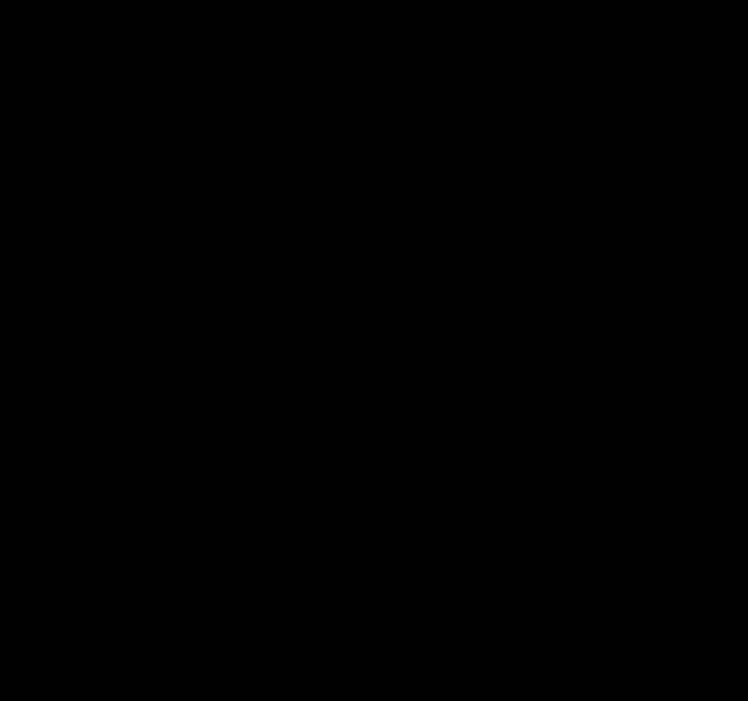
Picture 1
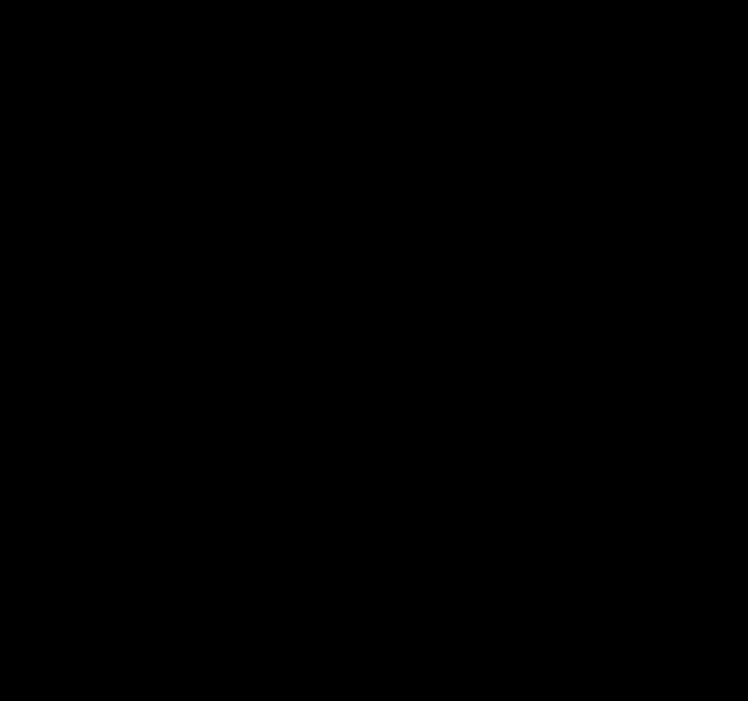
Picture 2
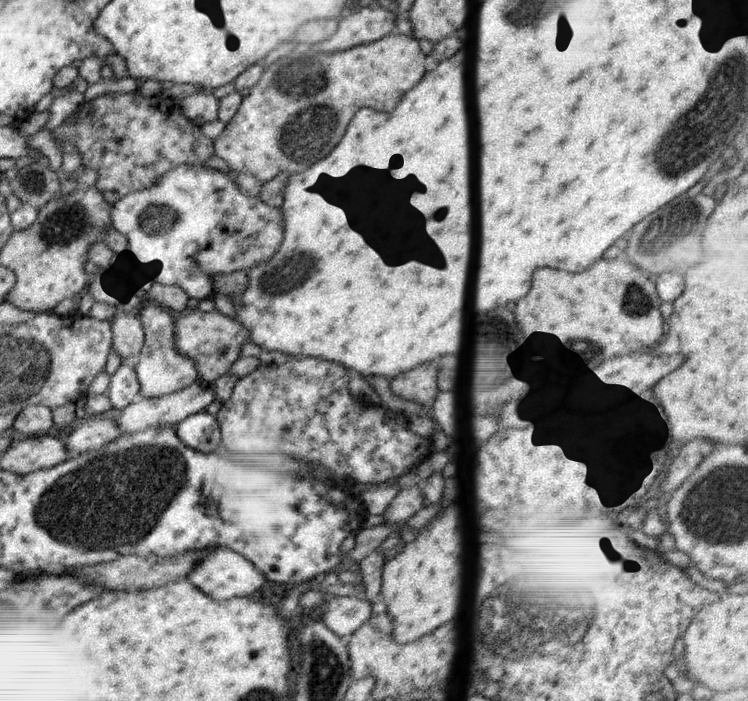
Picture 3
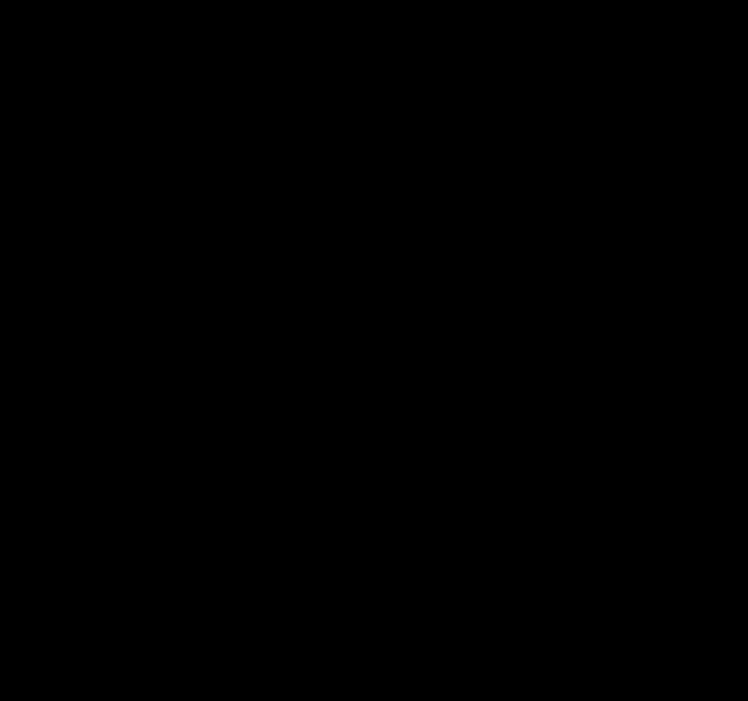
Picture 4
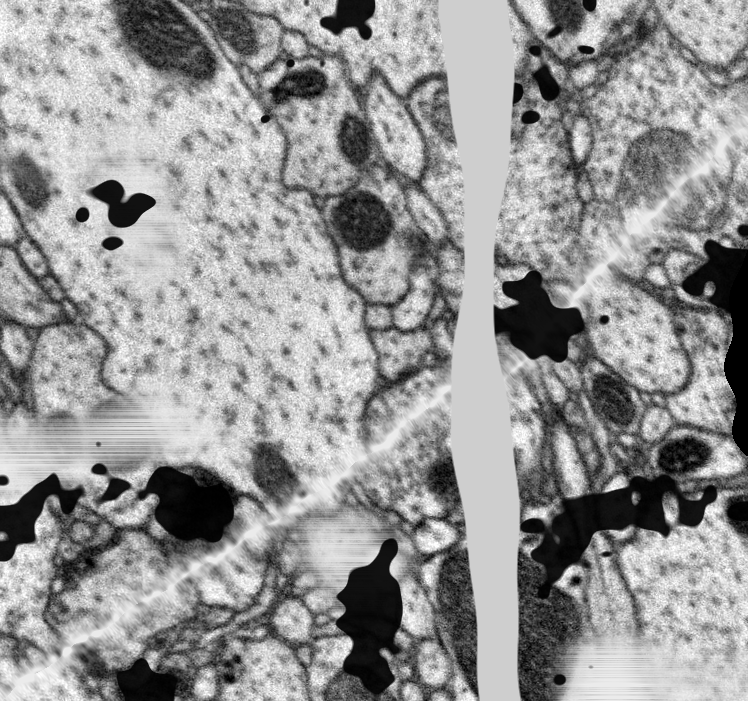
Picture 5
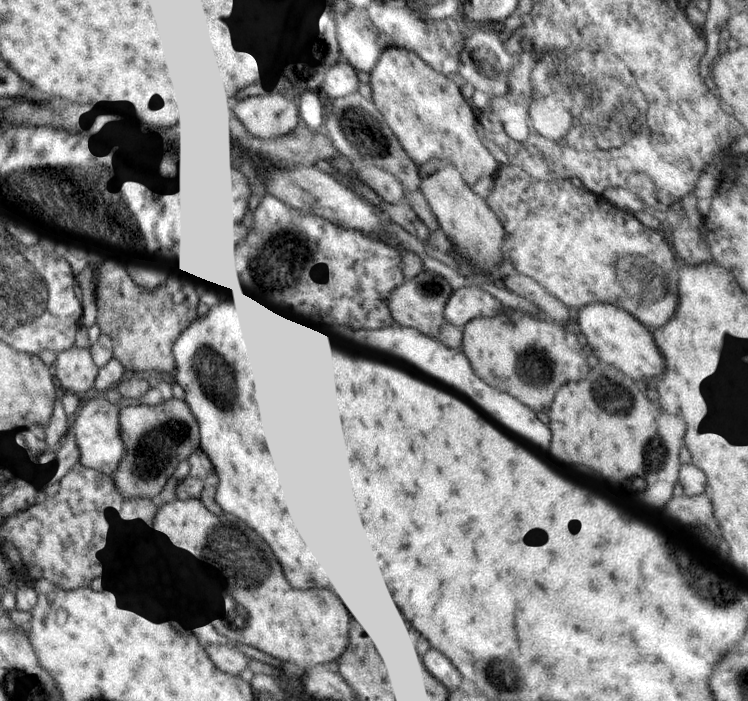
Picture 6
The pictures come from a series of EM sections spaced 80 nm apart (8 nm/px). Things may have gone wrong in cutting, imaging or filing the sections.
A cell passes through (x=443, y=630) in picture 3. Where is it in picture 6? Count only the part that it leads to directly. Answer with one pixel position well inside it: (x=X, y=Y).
(x=363, y=34)

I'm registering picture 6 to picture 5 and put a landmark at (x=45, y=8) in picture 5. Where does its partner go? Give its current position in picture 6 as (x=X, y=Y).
(x=709, y=682)

